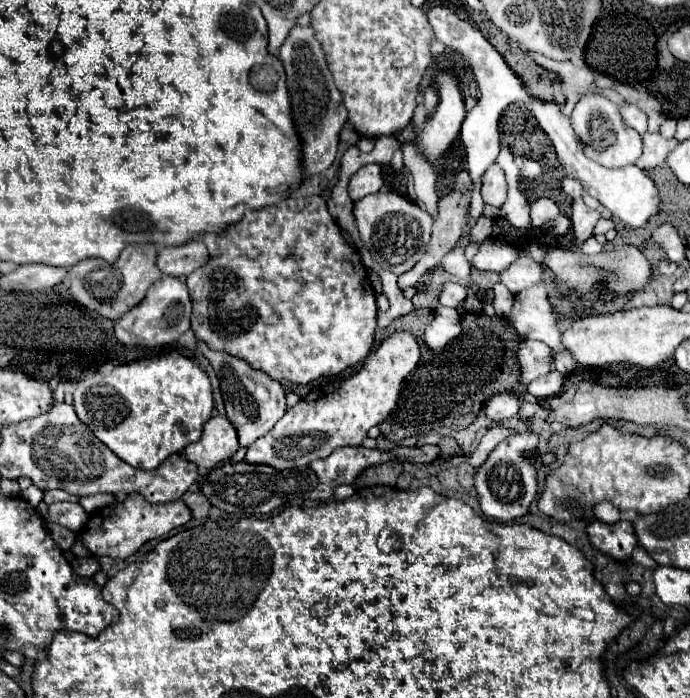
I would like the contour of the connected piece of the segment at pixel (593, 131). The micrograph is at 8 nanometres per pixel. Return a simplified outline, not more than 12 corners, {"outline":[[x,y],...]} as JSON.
{"outline":[[580,98],[570,114],[584,154],[624,168],[642,154],[614,102]]}

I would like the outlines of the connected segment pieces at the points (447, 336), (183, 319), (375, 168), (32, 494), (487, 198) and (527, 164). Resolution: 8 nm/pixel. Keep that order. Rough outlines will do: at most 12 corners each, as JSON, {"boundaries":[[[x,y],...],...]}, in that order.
{"boundaries":[[[438,306],[424,342],[440,350],[460,334],[460,314]],[[162,276],[114,324],[126,346],[164,346],[190,330],[184,282]],[[362,166],[348,182],[352,200],[382,188],[382,168]],[[34,484],[22,492],[28,504],[42,502],[42,492]],[[498,162],[482,174],[482,198],[502,206],[506,198],[504,170]],[[524,159],[520,181],[525,178],[534,180],[542,168],[532,159]]]}

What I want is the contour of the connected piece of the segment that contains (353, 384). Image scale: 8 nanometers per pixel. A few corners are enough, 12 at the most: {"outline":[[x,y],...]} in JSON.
{"outline":[[394,332],[350,378],[312,390],[248,446],[302,468],[360,446],[420,360]]}

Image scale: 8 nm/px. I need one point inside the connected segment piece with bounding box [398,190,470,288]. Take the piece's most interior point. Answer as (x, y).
(448, 222)

